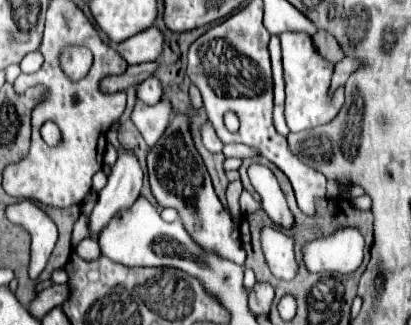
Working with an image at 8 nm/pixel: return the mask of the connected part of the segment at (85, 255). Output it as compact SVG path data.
M82 239L78 245L76 245L76 255L82 257L84 261L92 261L92 259L98 259L100 257L100 249L98 249L98 243L94 239Z

